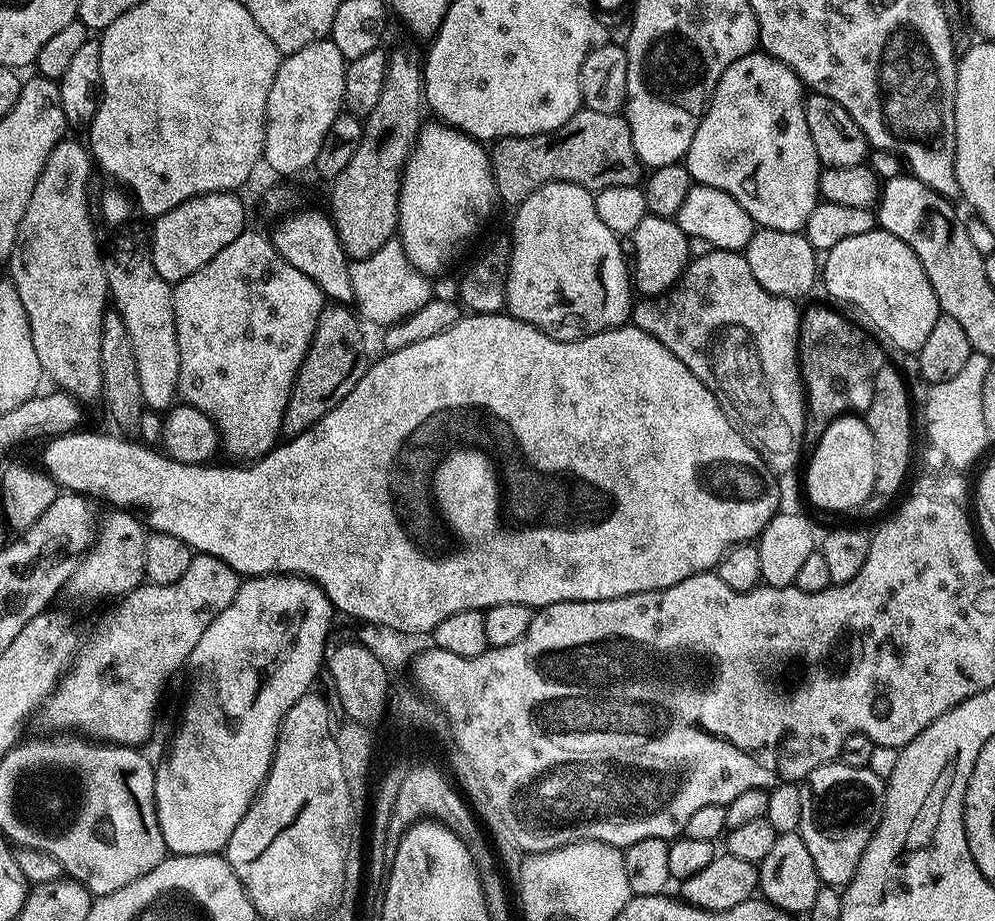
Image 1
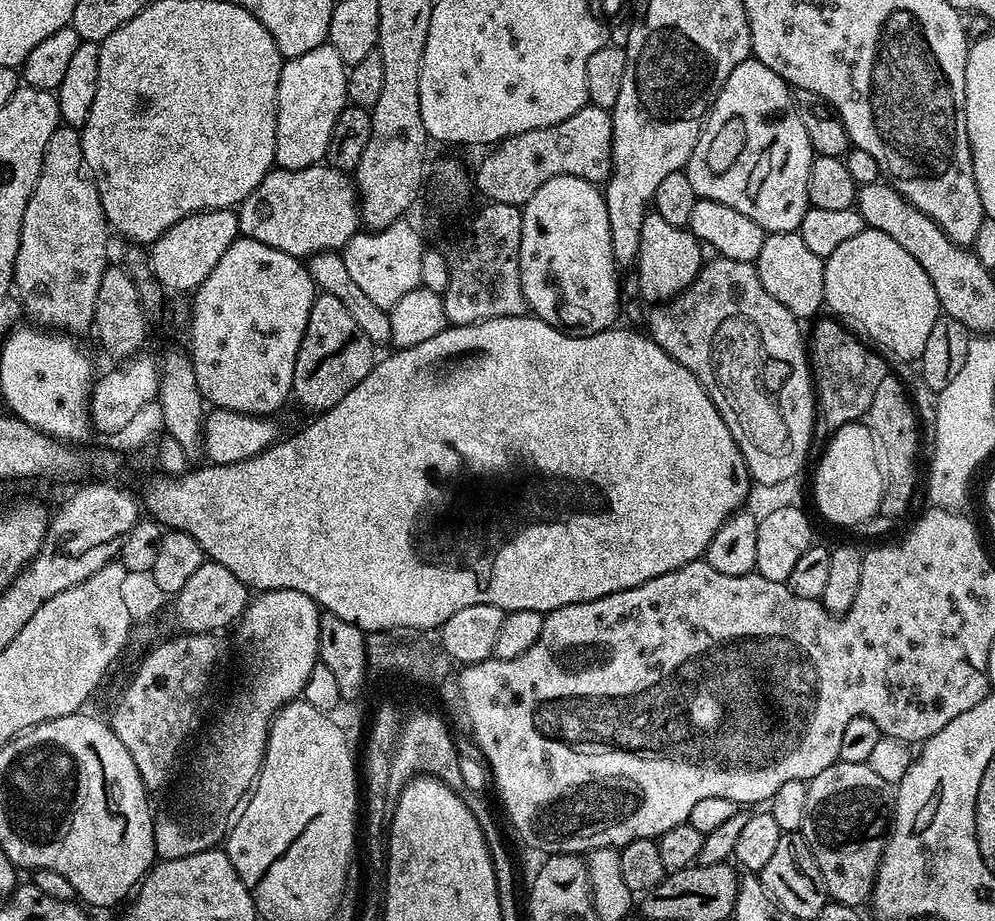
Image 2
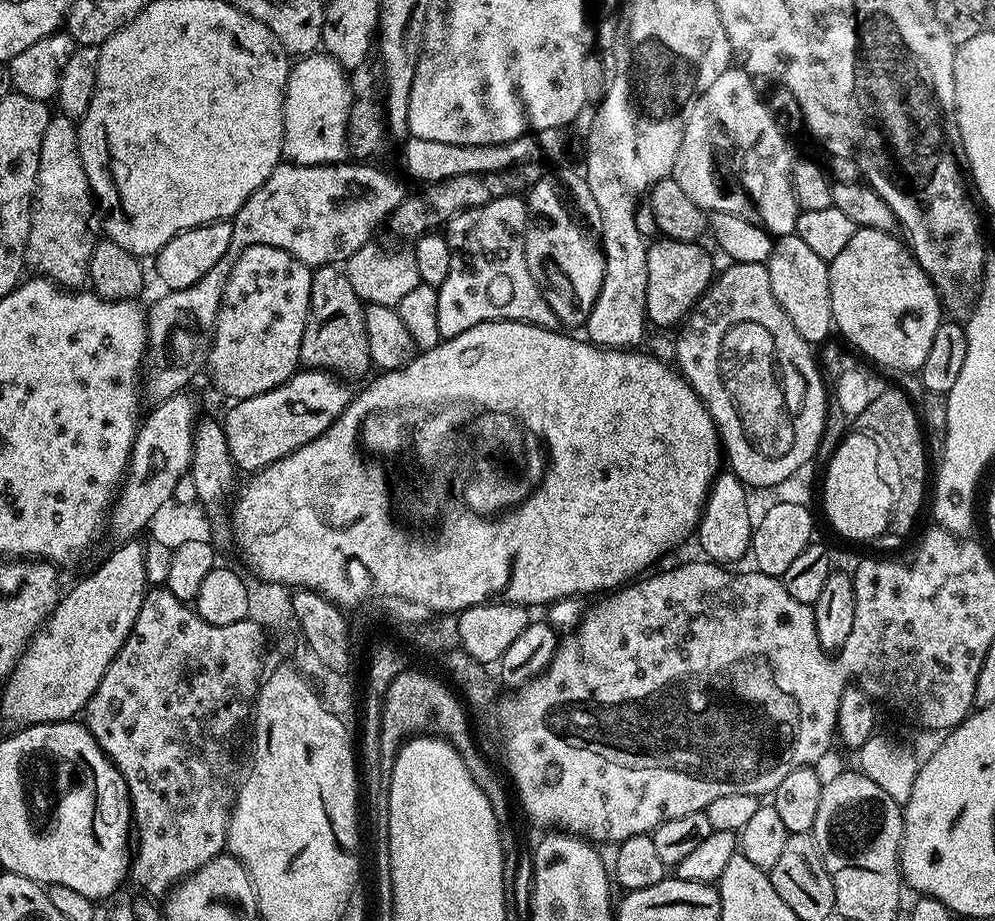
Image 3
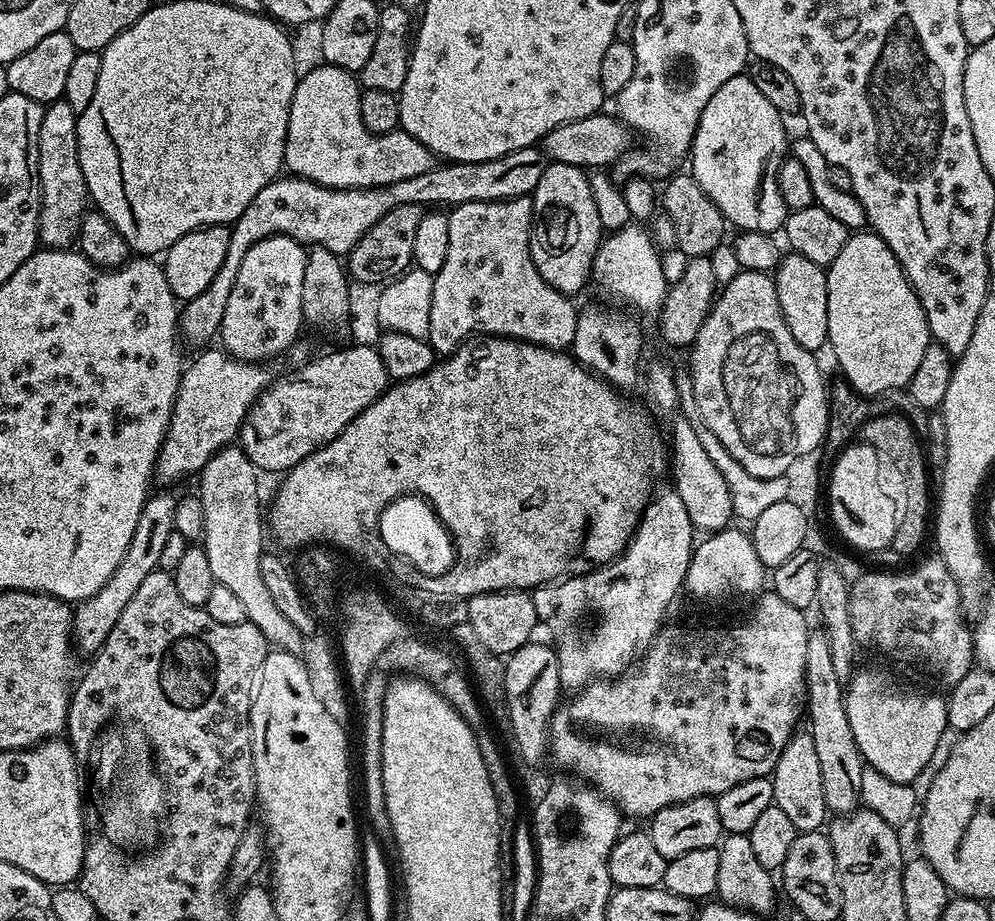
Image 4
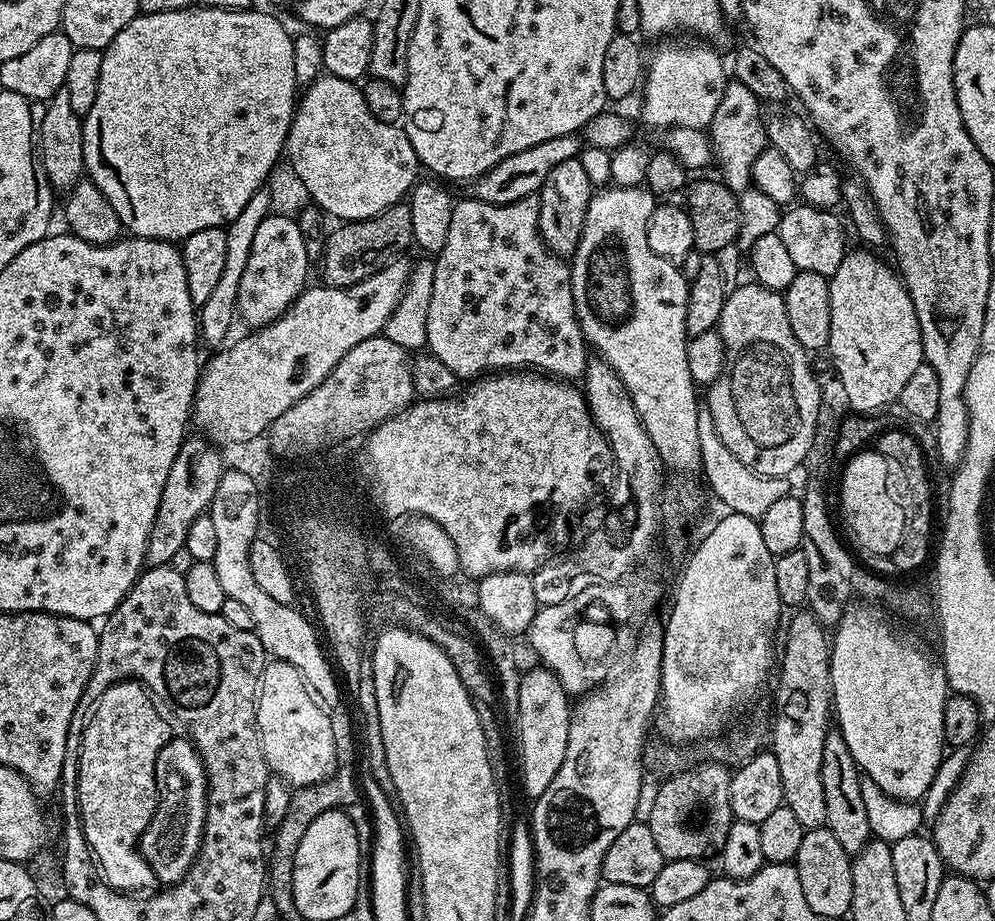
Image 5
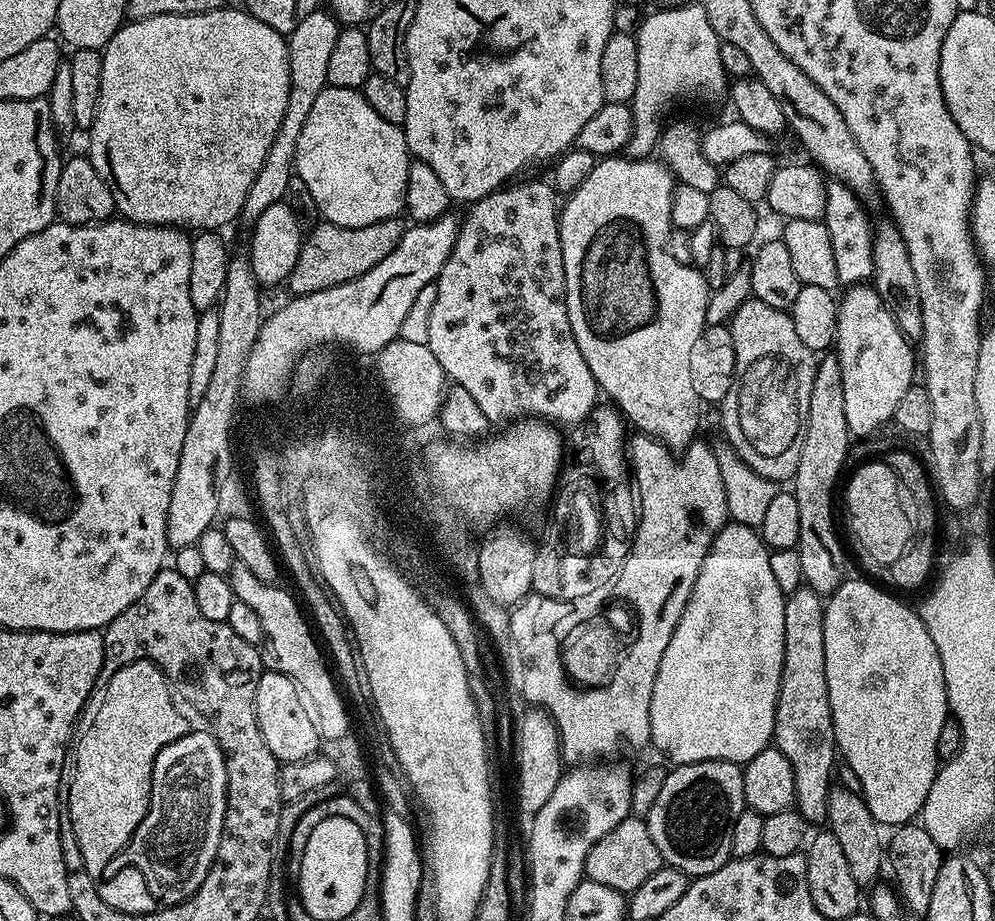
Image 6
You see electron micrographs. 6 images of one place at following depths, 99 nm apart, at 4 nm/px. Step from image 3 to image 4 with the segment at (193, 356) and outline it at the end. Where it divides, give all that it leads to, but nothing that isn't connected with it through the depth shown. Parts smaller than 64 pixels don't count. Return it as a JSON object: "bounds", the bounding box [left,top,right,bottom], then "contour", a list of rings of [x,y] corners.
{"bounds":[179,146,549,346],"contour":[[[533,146],[502,154],[502,158],[490,158],[486,162],[440,162],[426,170],[426,174],[406,178],[397,184],[387,184],[385,188],[327,188],[303,180],[300,176],[281,175],[262,186],[254,202],[250,202],[236,223],[231,225],[230,247],[226,249],[226,258],[218,274],[214,274],[214,282],[210,282],[210,286],[206,286],[198,298],[187,301],[180,308],[179,335],[185,341],[197,340],[204,344],[200,346],[211,345],[217,339],[230,290],[234,290],[234,278],[238,278],[238,270],[242,266],[242,258],[246,258],[246,250],[250,250],[250,246],[266,238],[289,236],[299,244],[325,248],[335,256],[344,258],[358,238],[362,238],[362,234],[366,234],[366,230],[370,230],[370,226],[382,218],[382,214],[390,214],[390,210],[398,206],[455,206],[466,202],[498,202],[531,196],[548,166],[549,161],[543,151]]]}

